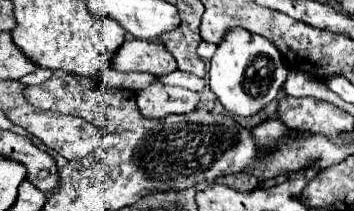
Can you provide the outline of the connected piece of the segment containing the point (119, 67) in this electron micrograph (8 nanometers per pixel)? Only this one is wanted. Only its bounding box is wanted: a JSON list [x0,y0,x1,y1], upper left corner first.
[112,39,176,75]

